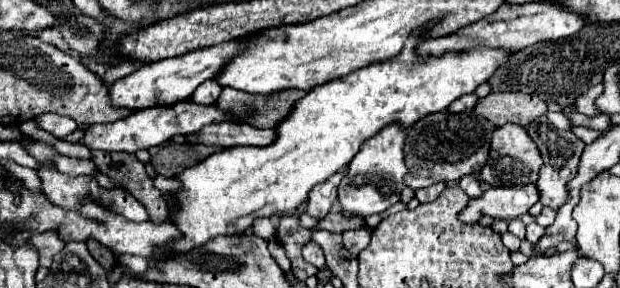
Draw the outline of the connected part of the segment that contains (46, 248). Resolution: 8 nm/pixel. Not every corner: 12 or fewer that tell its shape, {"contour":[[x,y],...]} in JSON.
{"contour":[[59,232],[33,234],[29,246],[39,250],[39,264],[49,268],[61,250]]}

